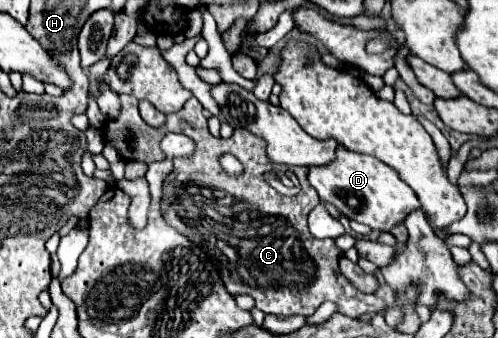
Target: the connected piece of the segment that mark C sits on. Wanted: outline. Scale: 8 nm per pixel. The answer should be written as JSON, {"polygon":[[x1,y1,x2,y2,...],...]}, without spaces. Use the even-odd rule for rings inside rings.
{"polygon":[[192,96,192,98,184,104,184,108,178,112,178,118,180,118,180,124,186,122,186,128,182,128,182,132,186,130,186,134,196,142,196,152,194,152,194,158,176,158,176,160,174,160,174,170,172,170,172,174,168,174,168,180,164,180,164,186,162,186,160,212,162,212,164,220,166,220,170,226,174,226,180,234,186,234,188,240,192,240,196,246,204,248,204,252,216,262,218,272,220,272,220,278,222,278,222,282,224,282,224,286,228,288,230,294,248,294,248,296,254,298,258,310,262,310,262,312,266,312,266,314,276,314,276,316,294,316,294,314,310,316,310,314,312,314,324,300,332,300,332,302,336,302,336,304,338,304,338,312,344,314,344,316,348,316,348,318,358,318,358,316,364,314,364,312,382,312,382,310,384,310,384,302,382,302,380,298,376,298,374,294,364,294,364,292,356,290,356,288,354,288,354,286,352,286,352,284,338,272,338,258,340,258,342,252,336,248,334,240,316,240,316,238,308,232,306,218,308,218,310,210,318,206,320,198,318,198,316,190,314,190,314,188,308,184,308,180,306,180,306,168,290,168,290,170,298,176,298,180,300,180,300,188,302,188,300,194,296,194,294,198,290,198,290,196,282,196,282,194,278,194,270,184,266,184,266,180,262,178,262,174,270,170,270,162,268,162,268,158,266,158,266,150,264,150,266,144,264,144,260,138,256,138,256,136,252,136,250,132,246,132,246,128,236,128,234,134,232,134,230,138,214,138,214,136,208,132,206,118,204,118,204,114,202,114,202,106,200,106,200,102,198,102,194,96],[224,152,236,154,236,158,240,158,240,162,244,162,244,168,246,168,246,172,244,172,244,182,238,182,236,178,230,178,230,176,220,168,220,164,218,164,218,156,224,154]]}

